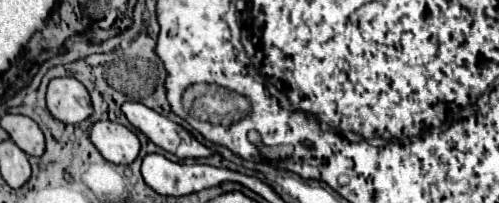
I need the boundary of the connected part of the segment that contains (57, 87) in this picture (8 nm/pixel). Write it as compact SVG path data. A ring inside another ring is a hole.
M72 76L52 78L46 92L46 104L54 118L64 124L78 124L92 114L86 88Z

